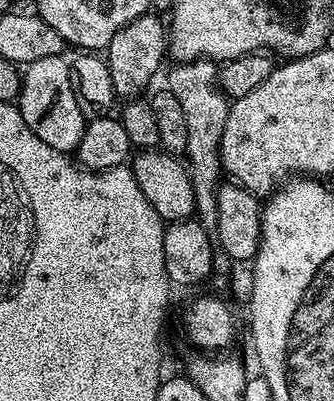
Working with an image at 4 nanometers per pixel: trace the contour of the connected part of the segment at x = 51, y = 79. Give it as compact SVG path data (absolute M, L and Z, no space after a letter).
M46 56L27 65L22 74L22 90L18 93L16 105L24 116L24 124L28 124L28 128L32 128L32 132L48 144L48 148L63 152L77 151L87 120L77 107L70 79L70 62L65 57Z

